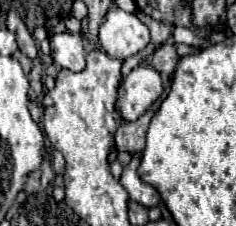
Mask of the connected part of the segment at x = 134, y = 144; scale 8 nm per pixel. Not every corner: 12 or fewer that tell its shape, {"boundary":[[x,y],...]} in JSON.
{"boundary":[[168,95],[162,97],[134,123],[120,123],[114,137],[118,151],[140,155],[148,123]]}

